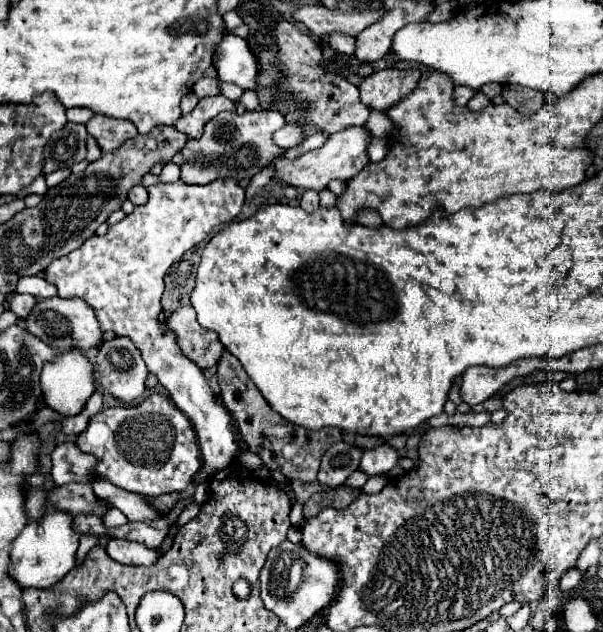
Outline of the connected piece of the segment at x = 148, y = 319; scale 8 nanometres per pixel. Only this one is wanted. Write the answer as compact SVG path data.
M230 179L212 181L210 185L188 185L184 181L176 181L176 183L156 183L148 187L148 195L150 199L146 205L136 207L132 215L112 225L104 237L94 235L76 251L52 261L52 265L46 269L46 279L58 287L58 297L78 297L84 303L88 303L94 309L102 331L114 331L116 335L128 337L140 349L148 371L154 373L158 381L168 389L174 405L182 409L184 415L188 415L196 431L204 463L192 483L200 485L212 475L216 475L218 471L226 469L234 461L234 457L238 455L240 443L236 439L230 413L224 409L224 405L216 399L214 391L208 387L204 373L188 357L182 355L174 333L168 327L162 329L158 321L158 315L162 313L160 297L164 291L164 275L170 269L170 265L176 263L186 251L202 243L210 231L232 221L240 213L244 205L244 189L236 181L230 181Z

